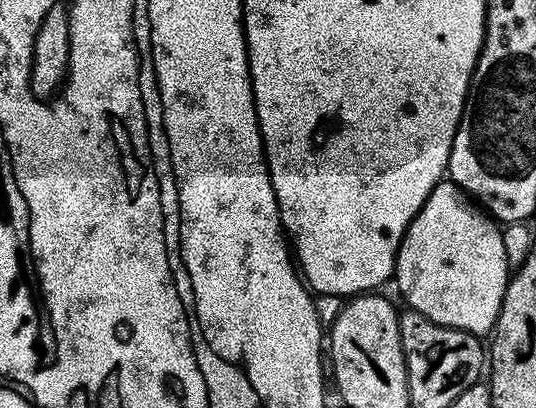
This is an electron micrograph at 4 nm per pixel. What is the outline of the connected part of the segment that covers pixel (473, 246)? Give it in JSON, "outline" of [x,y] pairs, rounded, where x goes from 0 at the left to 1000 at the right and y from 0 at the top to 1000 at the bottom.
{"outline":[[[838,436],[821,441],[800,485],[793,485],[785,515],[744,596],[733,686],[744,694],[744,716],[759,733],[757,752],[793,770],[793,779],[817,794],[909,819],[922,806],[931,777],[948,684],[950,650],[933,551],[899,507],[890,505],[888,493],[856,453]]]}

